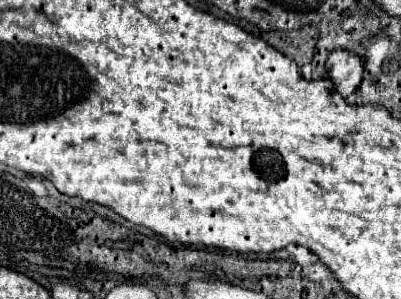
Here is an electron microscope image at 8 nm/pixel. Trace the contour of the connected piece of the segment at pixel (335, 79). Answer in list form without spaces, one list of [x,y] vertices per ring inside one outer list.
[[[337,49],[327,57],[325,69],[329,73],[329,81],[333,83],[333,93],[339,93],[343,99],[347,99],[361,83],[363,61],[349,51]]]

